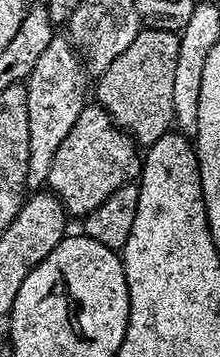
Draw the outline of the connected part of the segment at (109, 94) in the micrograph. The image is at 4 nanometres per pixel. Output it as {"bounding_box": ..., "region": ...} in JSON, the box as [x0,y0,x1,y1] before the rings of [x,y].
{"bounding_box":[93,27,178,148],"region":[[[156,27],[140,29],[129,49],[109,65],[98,76],[93,87],[94,102],[105,109],[112,123],[126,131],[140,148],[155,144],[161,136],[172,130],[175,122],[173,113],[173,81],[177,66],[178,34],[162,31]]]}

